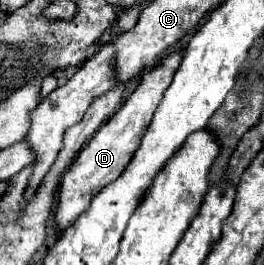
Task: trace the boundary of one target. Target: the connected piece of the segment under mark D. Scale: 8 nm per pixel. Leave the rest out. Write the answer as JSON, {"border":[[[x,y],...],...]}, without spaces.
{"border":[[[169,53],[167,57],[163,57],[159,61],[159,65],[155,65],[149,71],[143,71],[139,85],[125,99],[123,107],[103,127],[99,127],[99,131],[93,135],[93,139],[79,151],[77,159],[67,169],[67,173],[61,177],[61,183],[57,187],[57,195],[59,195],[59,203],[55,209],[57,231],[65,231],[67,227],[71,227],[75,223],[75,219],[89,207],[91,199],[95,195],[99,195],[109,183],[113,183],[125,171],[125,167],[133,159],[135,151],[139,149],[141,139],[153,119],[153,113],[155,113],[157,105],[161,103],[165,89],[171,85],[173,75],[181,65],[181,59],[183,59],[181,53]]]}

